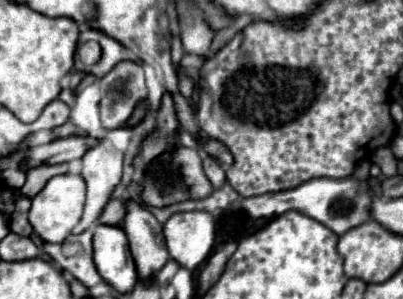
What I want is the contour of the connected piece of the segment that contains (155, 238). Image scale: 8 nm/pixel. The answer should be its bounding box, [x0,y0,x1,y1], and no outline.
[124,199,168,281]

